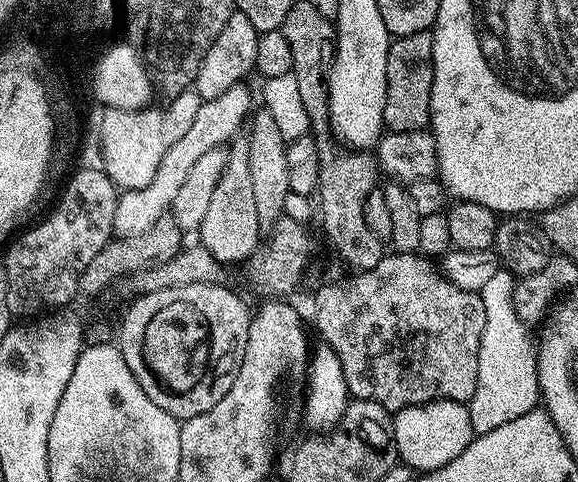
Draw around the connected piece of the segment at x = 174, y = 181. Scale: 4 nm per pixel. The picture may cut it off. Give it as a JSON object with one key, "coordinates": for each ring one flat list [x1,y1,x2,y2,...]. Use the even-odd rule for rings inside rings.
{"coordinates":[[242,83,223,91,223,95,219,95,215,99,202,101,199,111,195,111,195,123,191,123,191,131,186,131,182,137,177,137,171,151,163,153,163,163,159,167,155,179,151,179,151,183,147,183,147,187,126,189,118,196,117,210,113,220,113,232,118,238,138,237,143,231,150,229,156,221,162,220,170,212,175,195,179,195,179,187,183,187,183,182,186,181,188,173,191,172,191,167,195,167,195,163,199,163,199,159,203,159,203,155,207,155,207,151,224,146,238,136,237,128,241,124,241,128,246,124,251,113,249,104,252,103,253,97,249,94,247,86,248,84]]}

